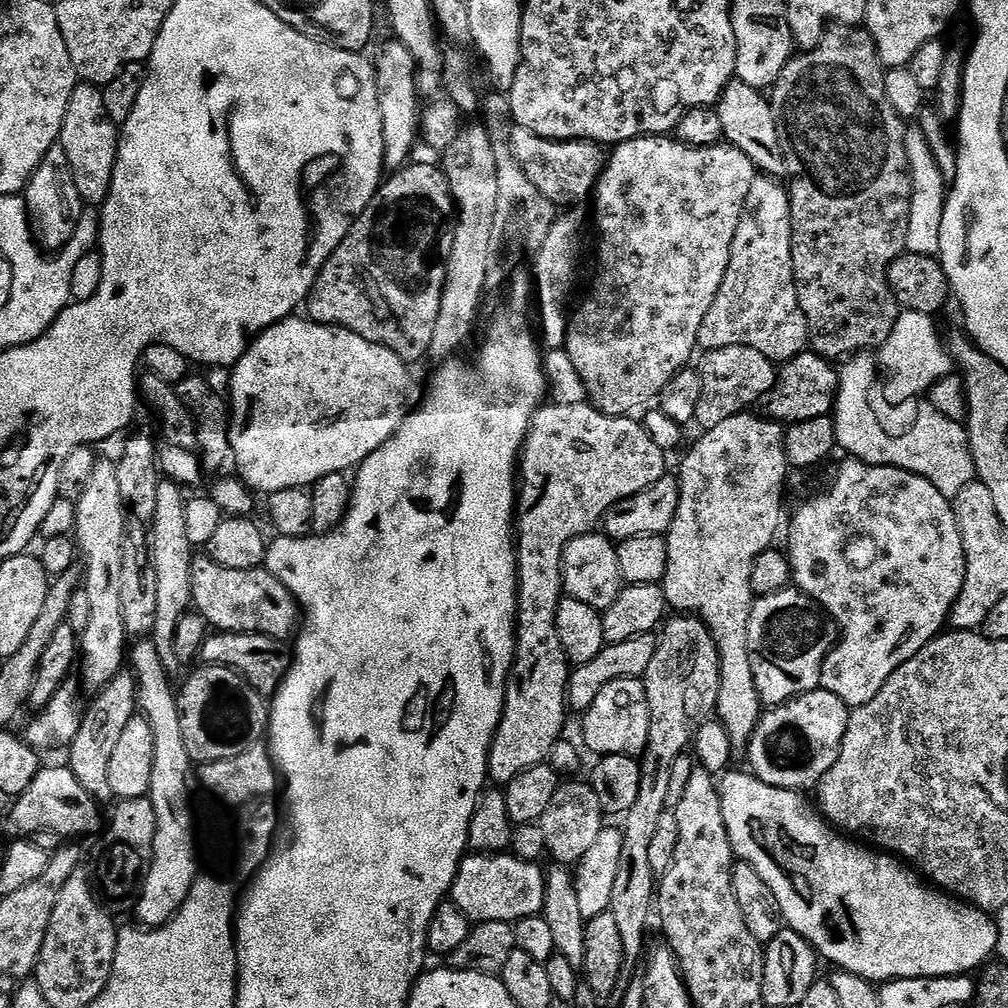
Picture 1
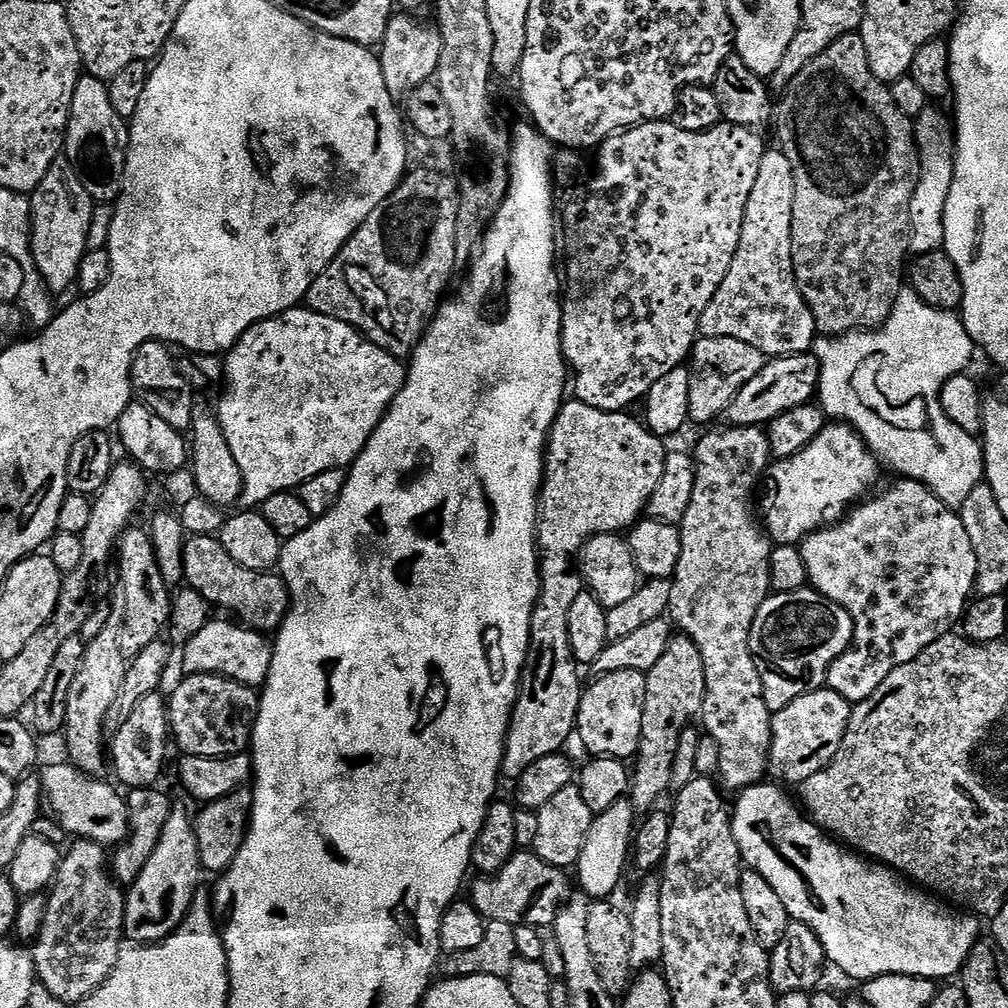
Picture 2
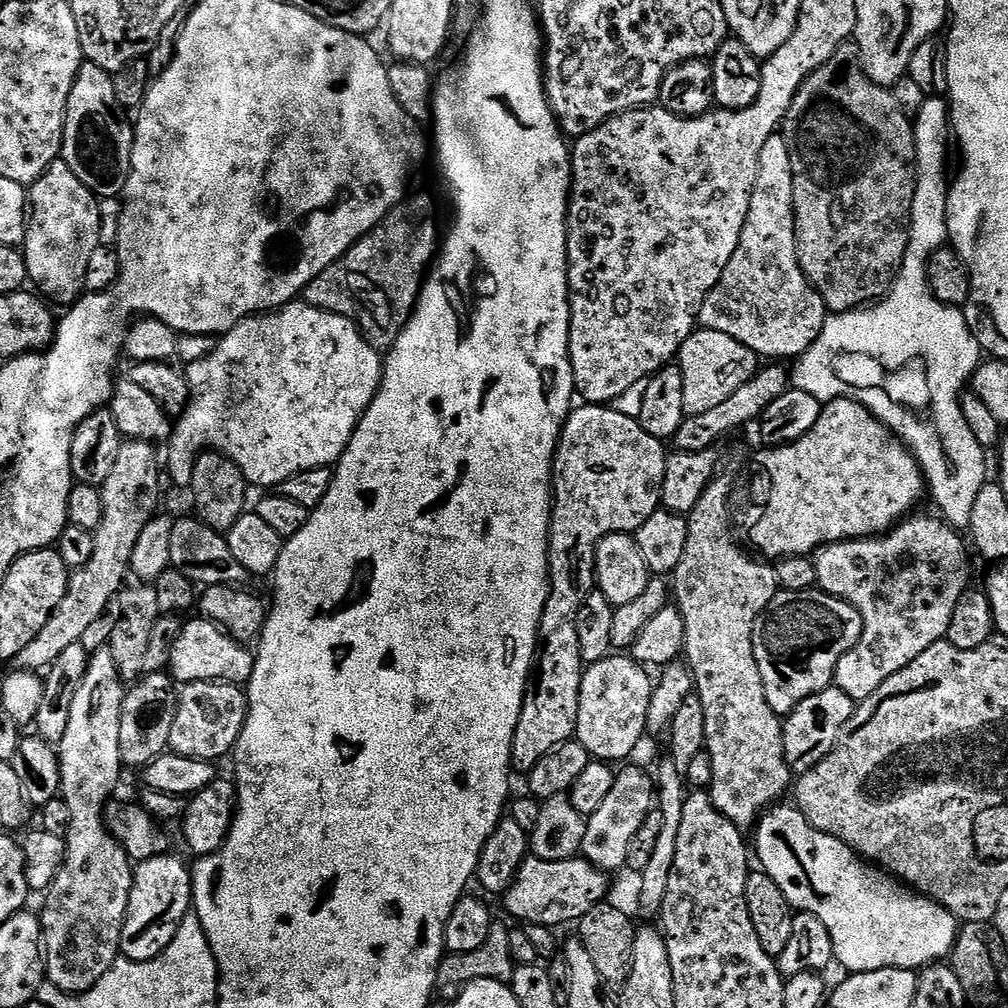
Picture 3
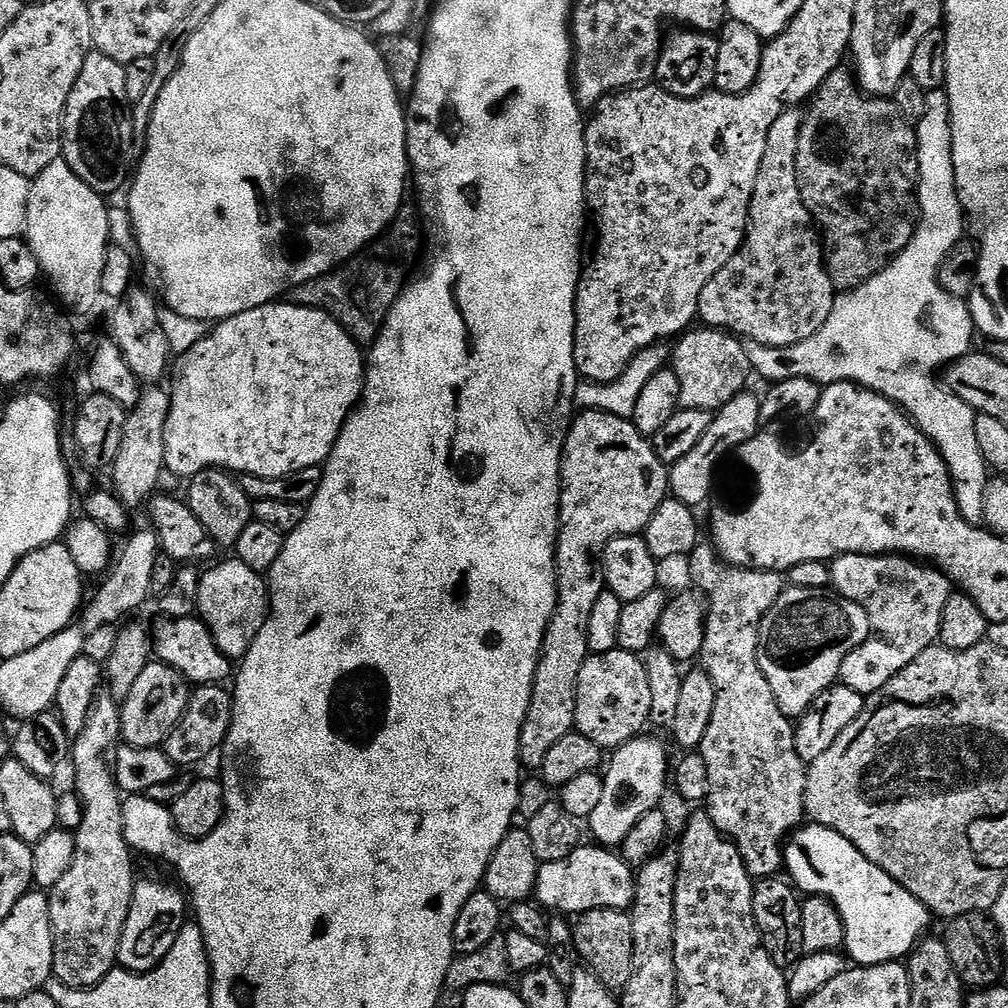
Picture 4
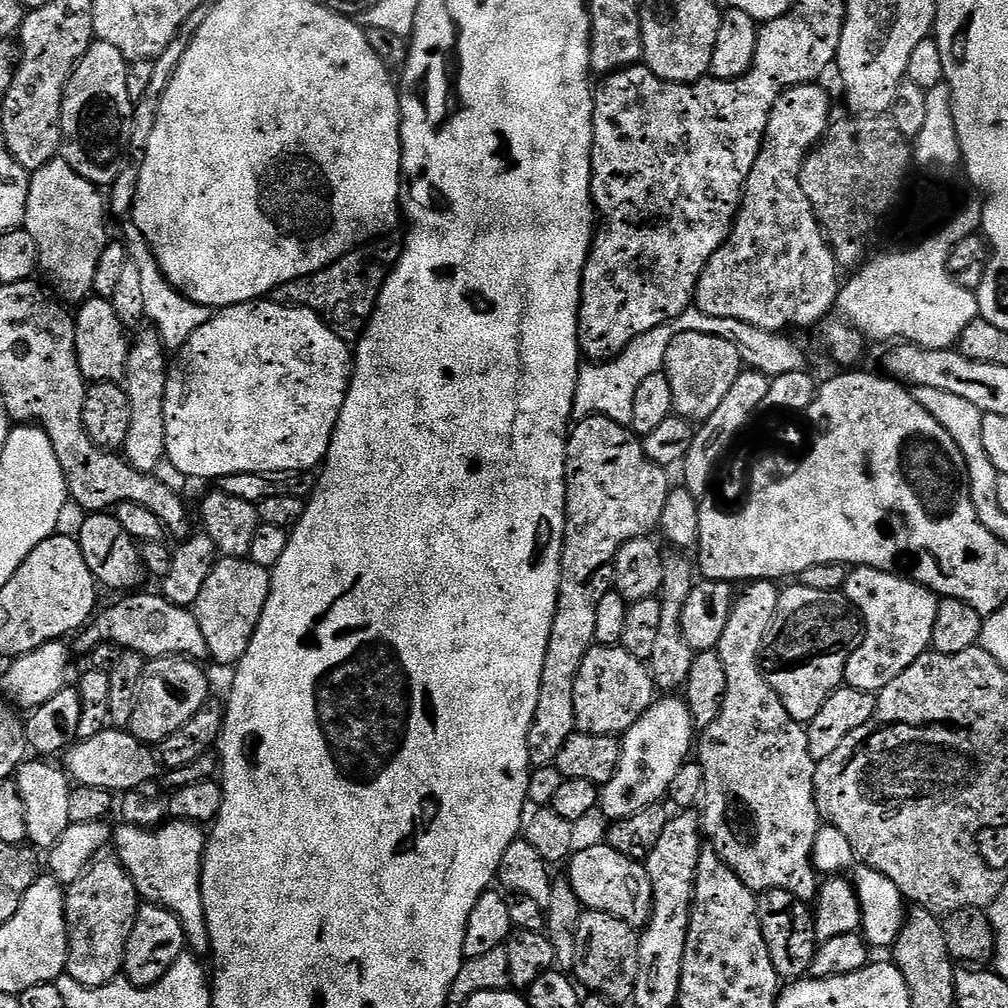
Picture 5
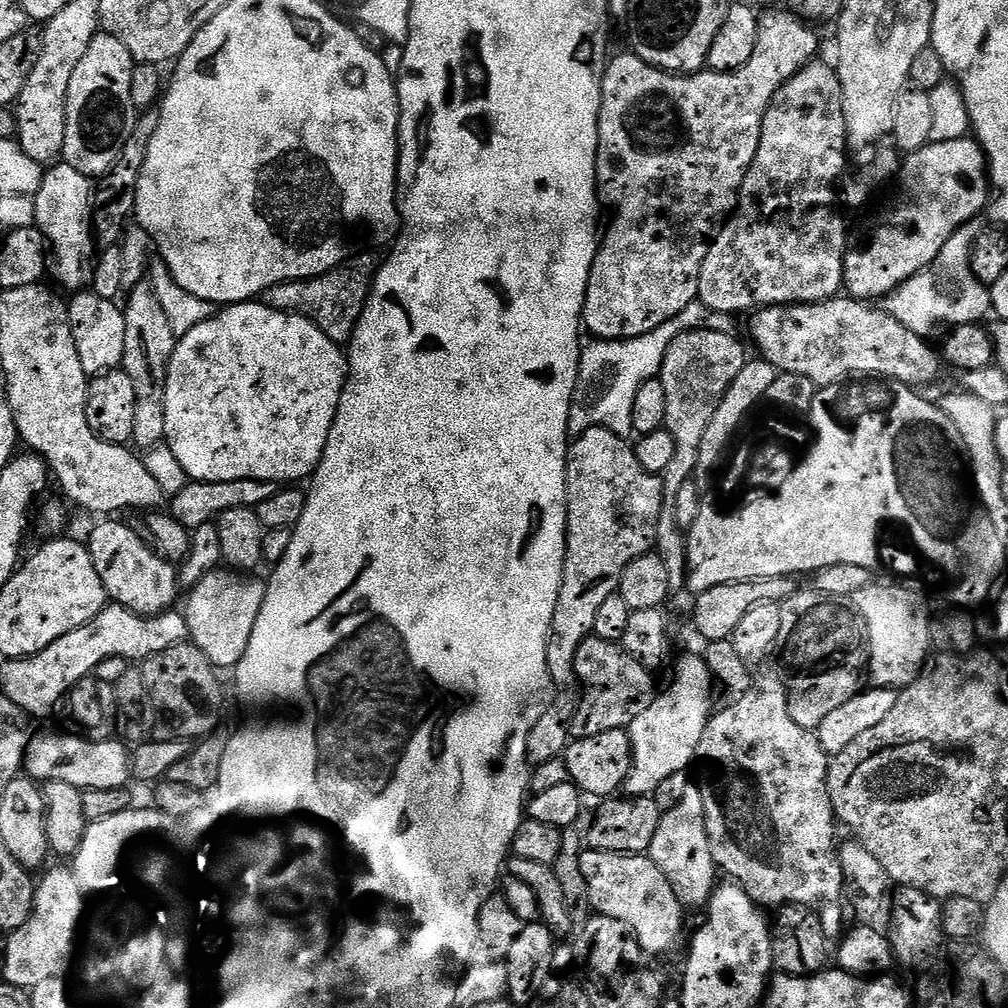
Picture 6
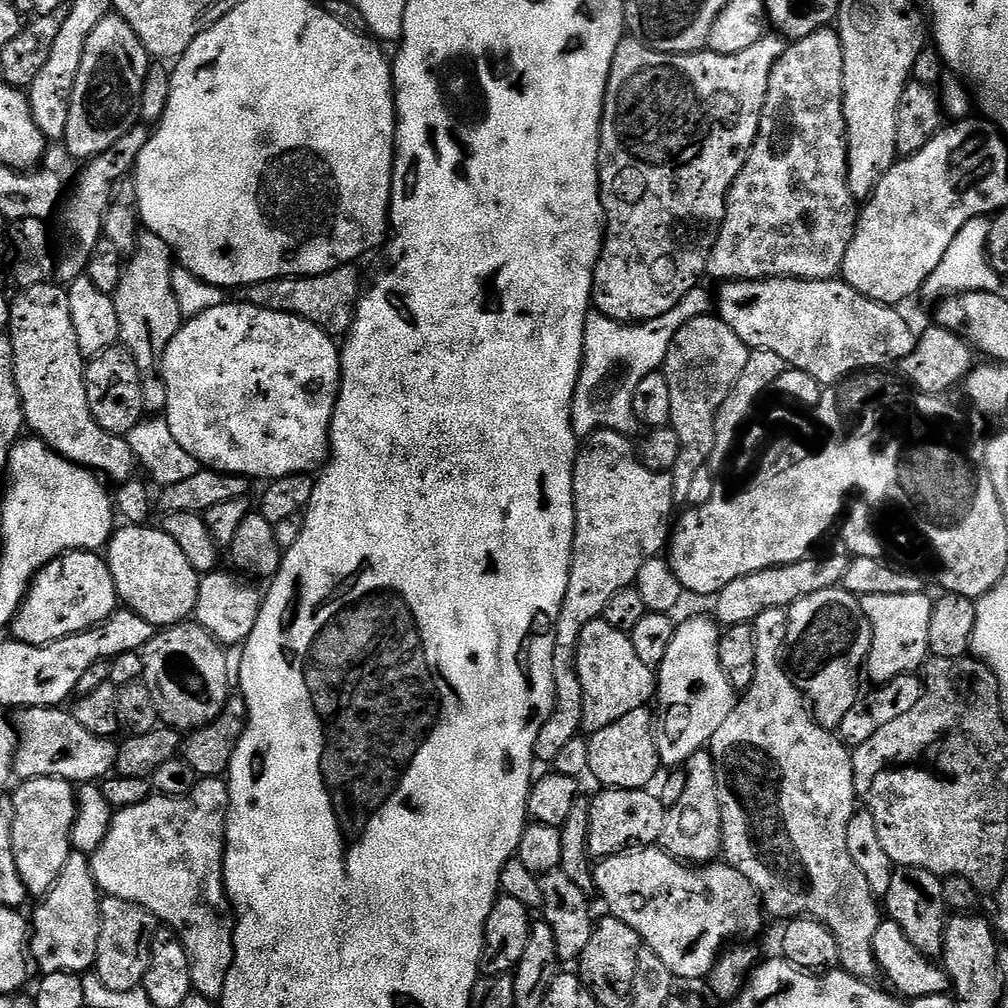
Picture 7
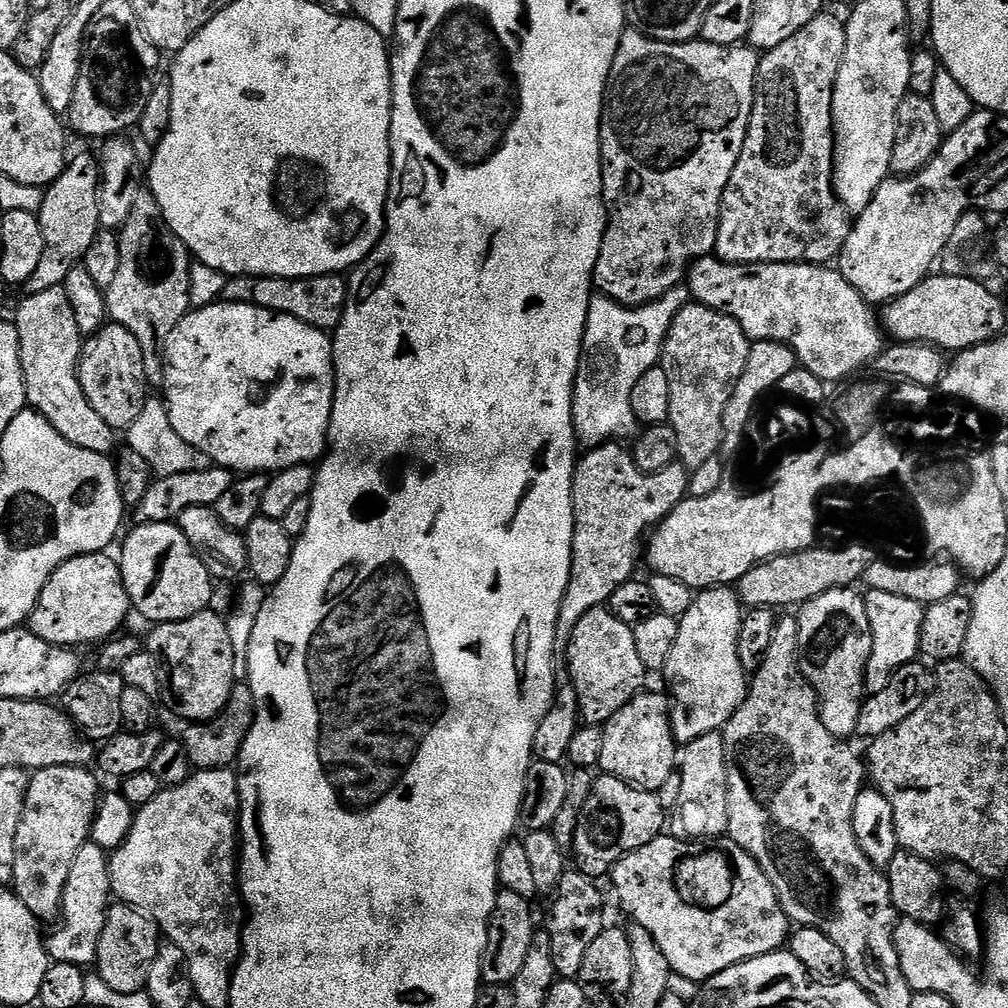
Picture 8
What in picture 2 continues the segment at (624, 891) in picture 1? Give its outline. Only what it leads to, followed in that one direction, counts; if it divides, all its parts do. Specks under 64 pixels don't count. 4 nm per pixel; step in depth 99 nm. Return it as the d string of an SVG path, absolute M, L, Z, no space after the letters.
M673 635L666 646L666 654L658 658L658 662L646 674L646 706L642 710L642 734L640 745L634 757L634 771L630 776L630 799L637 813L649 811L672 787L672 771L674 770L674 754L678 754L678 738L682 738L682 730L693 723L692 720L704 711L706 698L706 666L702 666L702 654L698 654L698 646L689 636Z

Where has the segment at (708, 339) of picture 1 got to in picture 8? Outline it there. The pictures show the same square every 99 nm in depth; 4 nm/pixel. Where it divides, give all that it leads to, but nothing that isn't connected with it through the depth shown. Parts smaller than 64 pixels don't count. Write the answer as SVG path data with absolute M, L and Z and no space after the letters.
M822 14L814 18L794 38L786 38L782 46L774 46L767 49L760 56L760 65L756 75L756 93L754 94L754 106L750 114L750 126L746 134L746 142L742 146L742 154L738 154L738 162L734 166L734 174L730 174L730 182L722 194L720 203L720 225L718 226L718 238L716 239L716 251L714 255L719 260L725 260L727 264L819 264L828 266L839 257L842 246L850 234L853 221L850 214L844 209L839 198L836 197L832 187L832 95L838 78L840 64L844 61L846 50L845 21L836 16Z

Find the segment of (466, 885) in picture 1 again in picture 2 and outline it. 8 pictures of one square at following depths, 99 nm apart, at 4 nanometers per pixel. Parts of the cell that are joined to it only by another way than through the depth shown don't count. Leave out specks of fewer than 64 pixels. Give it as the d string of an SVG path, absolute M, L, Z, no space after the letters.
M531 850L517 851L515 856L511 856L506 862L506 866L502 866L502 870L494 876L480 876L477 884L473 886L470 899L472 905L478 910L478 914L484 916L485 921L497 920L498 922L506 922L510 925L525 924L531 928L541 930L547 929L556 921L556 916L560 909L569 903L568 895L571 894L572 888L574 892L574 884L568 881L569 873L562 868L555 868L546 862L542 862L542 858L538 858L536 853Z

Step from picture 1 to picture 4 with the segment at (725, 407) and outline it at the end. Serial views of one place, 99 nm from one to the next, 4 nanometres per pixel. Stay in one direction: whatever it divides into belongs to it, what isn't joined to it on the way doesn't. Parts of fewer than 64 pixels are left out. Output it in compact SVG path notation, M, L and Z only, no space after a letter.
M707 326L698 328L683 333L675 341L676 348L674 344L670 352L670 367L678 374L680 408L712 412L745 391L747 384L744 383L753 371L748 349L735 335Z

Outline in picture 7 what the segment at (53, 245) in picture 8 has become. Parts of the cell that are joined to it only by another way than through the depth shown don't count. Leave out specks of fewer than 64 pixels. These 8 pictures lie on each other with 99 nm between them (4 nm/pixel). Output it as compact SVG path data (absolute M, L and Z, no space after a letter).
M134 127L126 134L122 134L122 138L118 138L118 142L110 146L110 150L98 154L81 167L84 169L77 174L76 185L73 188L71 185L58 212L60 228L64 231L64 249L61 252L59 249L58 259L54 264L55 283L69 286L79 276L87 273L90 258L102 238L104 220L108 217L108 208L114 199L114 189L119 181L125 179L135 169L138 154L142 146L146 146L149 135L147 127Z

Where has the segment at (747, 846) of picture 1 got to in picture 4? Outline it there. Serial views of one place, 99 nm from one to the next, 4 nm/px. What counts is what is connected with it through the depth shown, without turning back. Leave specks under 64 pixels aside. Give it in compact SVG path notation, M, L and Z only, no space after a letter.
M808 822L792 833L784 846L783 867L801 893L824 896L838 910L844 923L846 956L853 965L903 961L929 931L928 923L933 923L932 913L910 890L874 866L842 834L821 824Z

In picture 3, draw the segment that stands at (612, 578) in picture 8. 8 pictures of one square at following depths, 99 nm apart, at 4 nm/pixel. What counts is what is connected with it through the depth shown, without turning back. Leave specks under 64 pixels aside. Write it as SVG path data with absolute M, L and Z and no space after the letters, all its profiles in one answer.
M585 403L583 406L573 407L572 411L568 413L568 421L564 423L564 428L560 431L560 442L556 445L556 460L552 463L552 525L548 531L548 601L540 619L536 658L532 666L532 675L528 678L528 689L524 691L522 714L518 718L518 726L514 730L512 739L512 766L517 773L527 774L530 770L534 770L534 766L538 766L540 759L546 758L546 754L550 754L550 750L554 750L559 744L564 744L575 737L576 723L578 722L578 694L582 690L582 678L586 667L582 658L582 650L578 650L578 626L576 623L586 598L596 588L596 547L600 545L602 538L615 532L634 534L642 526L642 522L646 522L646 518L650 518L650 514L661 511L664 475L668 461L664 448L665 445L658 438L654 438L642 430L637 417L618 414L615 406Z

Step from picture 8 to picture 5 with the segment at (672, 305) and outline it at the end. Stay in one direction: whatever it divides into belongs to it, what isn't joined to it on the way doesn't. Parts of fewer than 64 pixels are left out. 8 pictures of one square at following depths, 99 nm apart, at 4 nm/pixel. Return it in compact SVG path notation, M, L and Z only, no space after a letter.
M689 310L681 314L677 320L671 320L668 324L658 326L654 330L650 330L646 334L634 338L634 342L630 342L630 346L626 346L626 350L619 352L614 359L603 362L585 363L578 374L578 382L574 390L573 417L577 421L582 421L587 416L605 416L619 424L625 426L631 425L632 419L634 418L634 394L637 392L639 384L646 378L650 378L650 374L654 374L663 369L666 350L670 350L670 342L674 342L674 338L678 338L678 334L686 334L687 332L714 334L718 338L726 338L731 344L736 344L740 348L743 359L746 361L749 369L761 372L769 378L787 374L791 371L798 371L803 369L806 364L804 363L803 350L788 337L788 334L767 332L758 326L754 326L750 322L740 322L738 318L714 318L710 314L699 310Z

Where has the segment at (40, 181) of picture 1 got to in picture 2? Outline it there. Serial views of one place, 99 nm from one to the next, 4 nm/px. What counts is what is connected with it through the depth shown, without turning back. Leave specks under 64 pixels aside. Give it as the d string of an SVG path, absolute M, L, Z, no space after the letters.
M58 158L52 164L52 168L42 178L42 182L30 194L32 202L32 257L36 263L35 275L44 279L49 293L64 292L75 285L78 266L82 258L90 250L88 235L92 225L92 209L94 202L90 194L86 194L84 183L80 177L72 171L72 163L66 158Z

